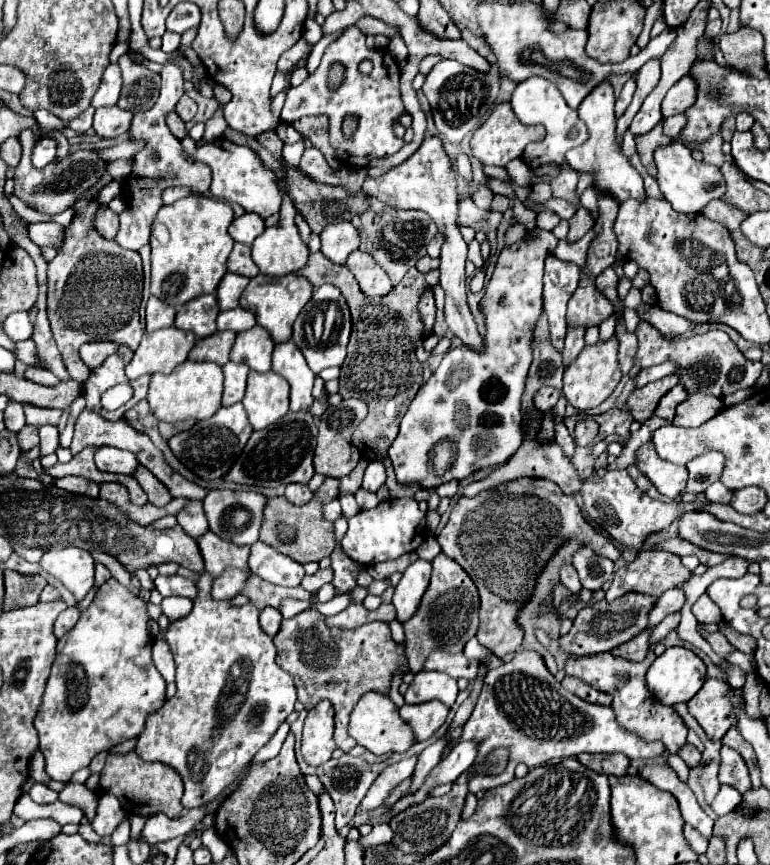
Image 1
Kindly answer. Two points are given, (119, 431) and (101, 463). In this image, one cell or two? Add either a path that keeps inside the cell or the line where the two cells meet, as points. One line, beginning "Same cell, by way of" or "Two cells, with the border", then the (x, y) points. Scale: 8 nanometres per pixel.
Two cells, with the border (96, 447), (110, 446), (131, 451), (134, 455), (137, 455), (140, 465)

